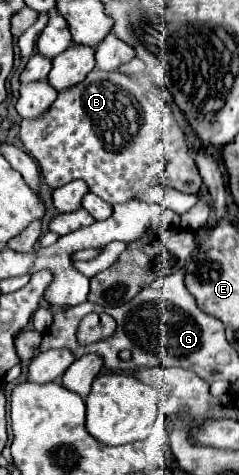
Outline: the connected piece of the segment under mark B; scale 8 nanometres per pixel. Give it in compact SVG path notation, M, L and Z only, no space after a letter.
M94 68L94 72L90 72L90 76L82 80L82 84L60 92L58 100L54 100L46 116L40 116L38 120L22 120L20 140L24 142L26 150L36 158L42 176L50 188L60 188L80 178L88 184L92 194L100 196L108 204L132 200L152 184L170 186L186 194L198 194L202 188L194 156L188 150L184 134L172 118L162 94L152 92L150 98L136 80L120 72L102 72Z

